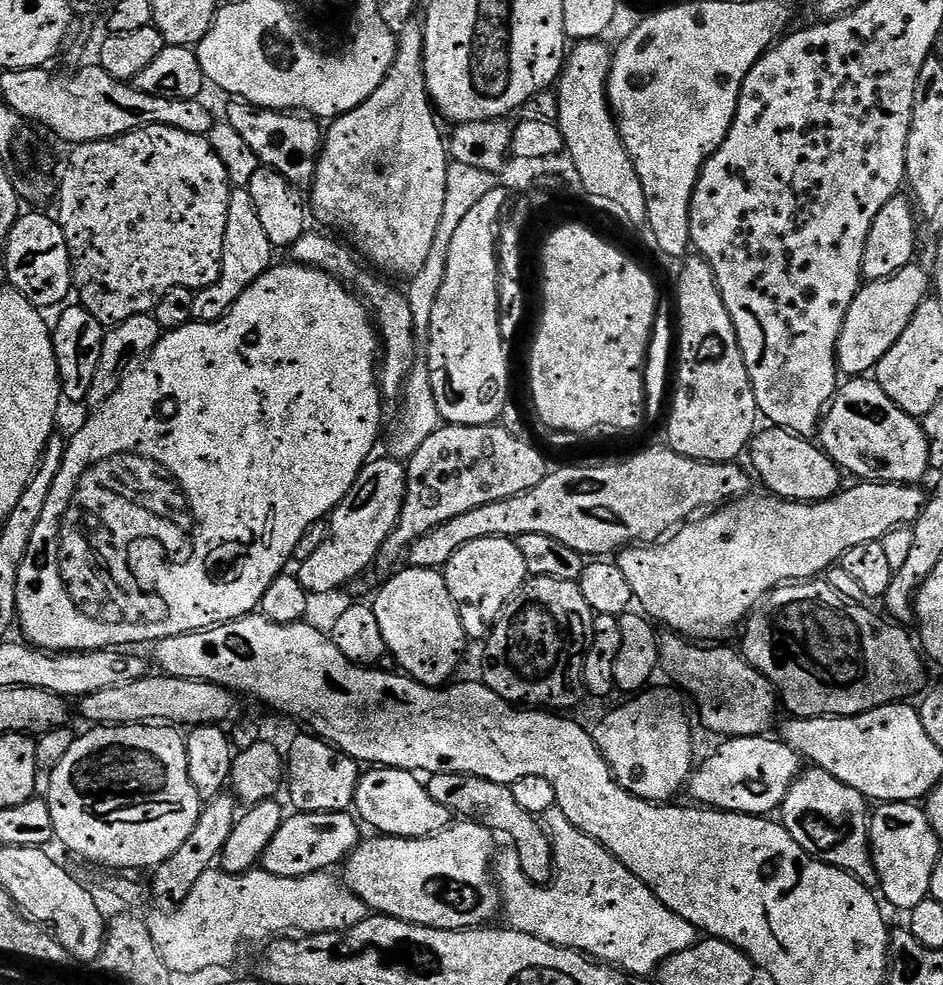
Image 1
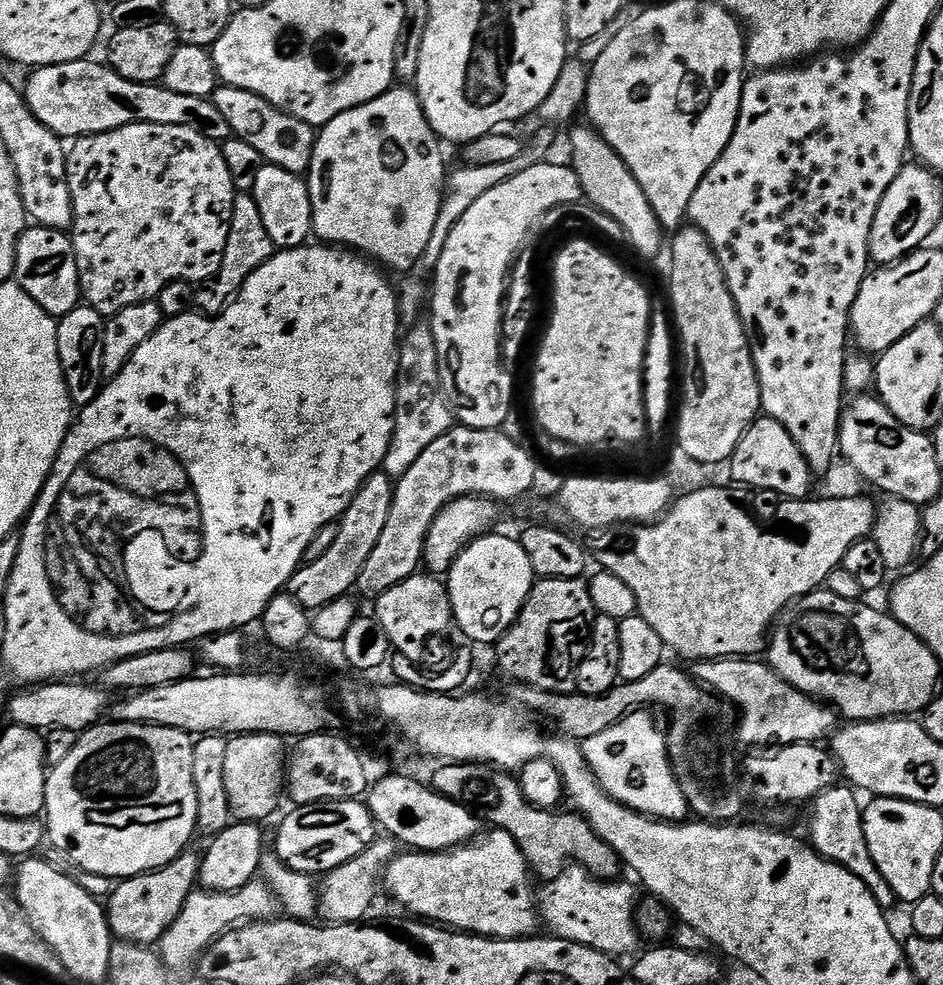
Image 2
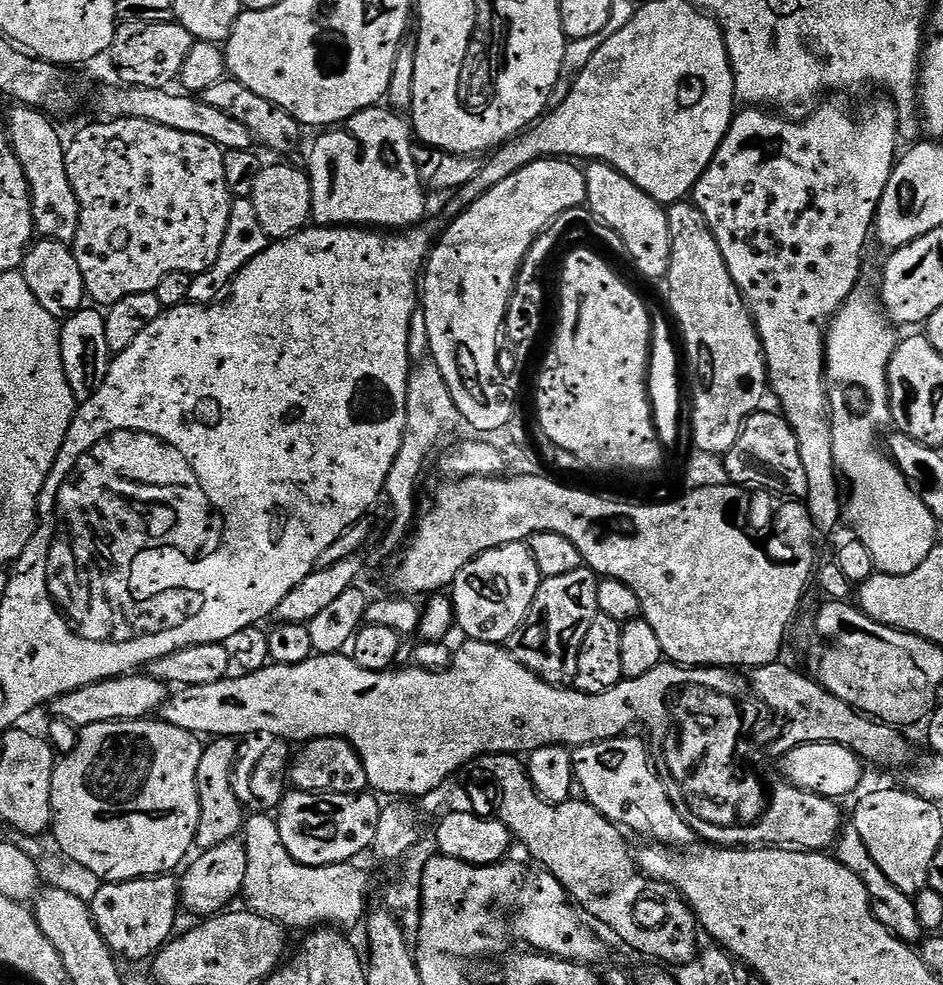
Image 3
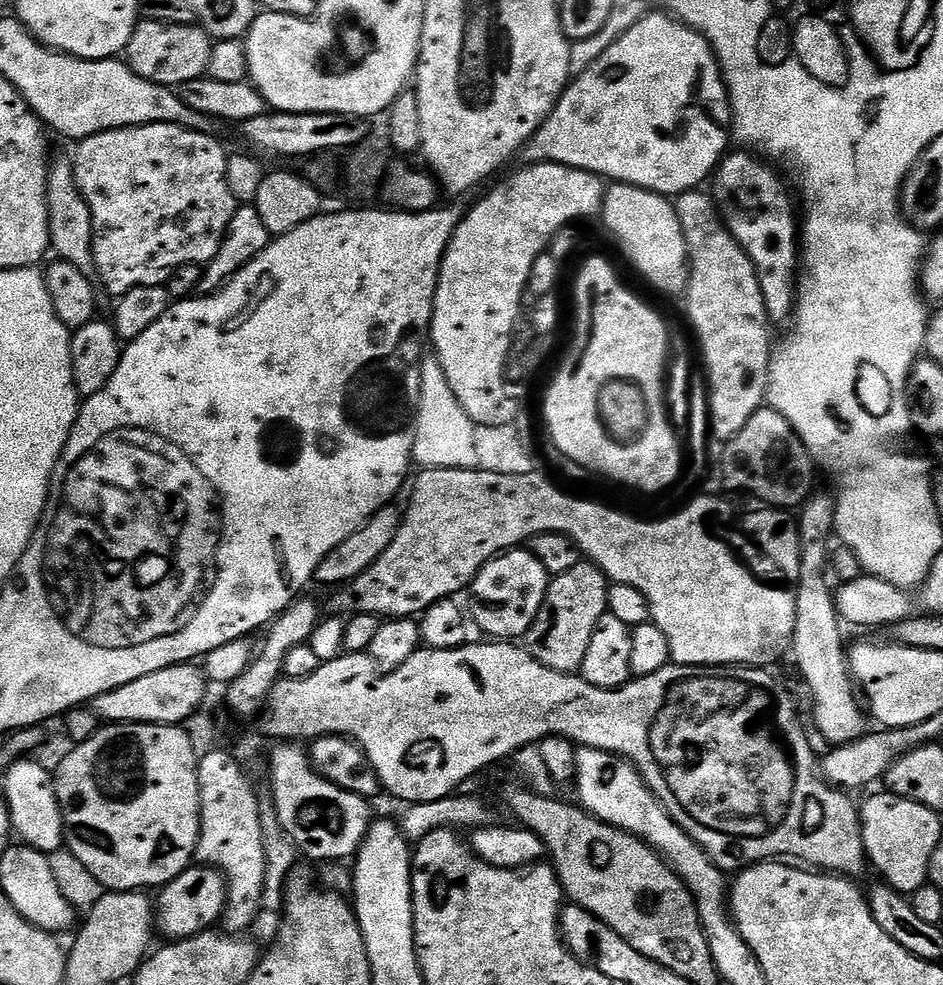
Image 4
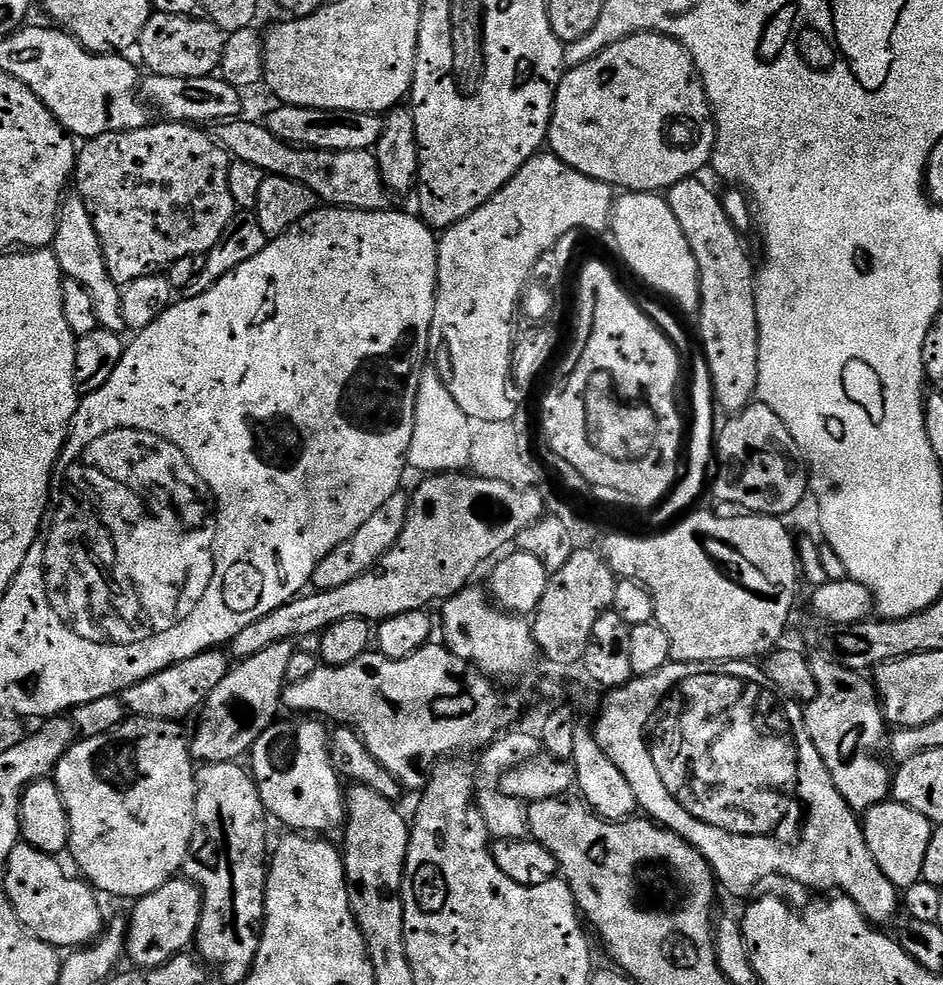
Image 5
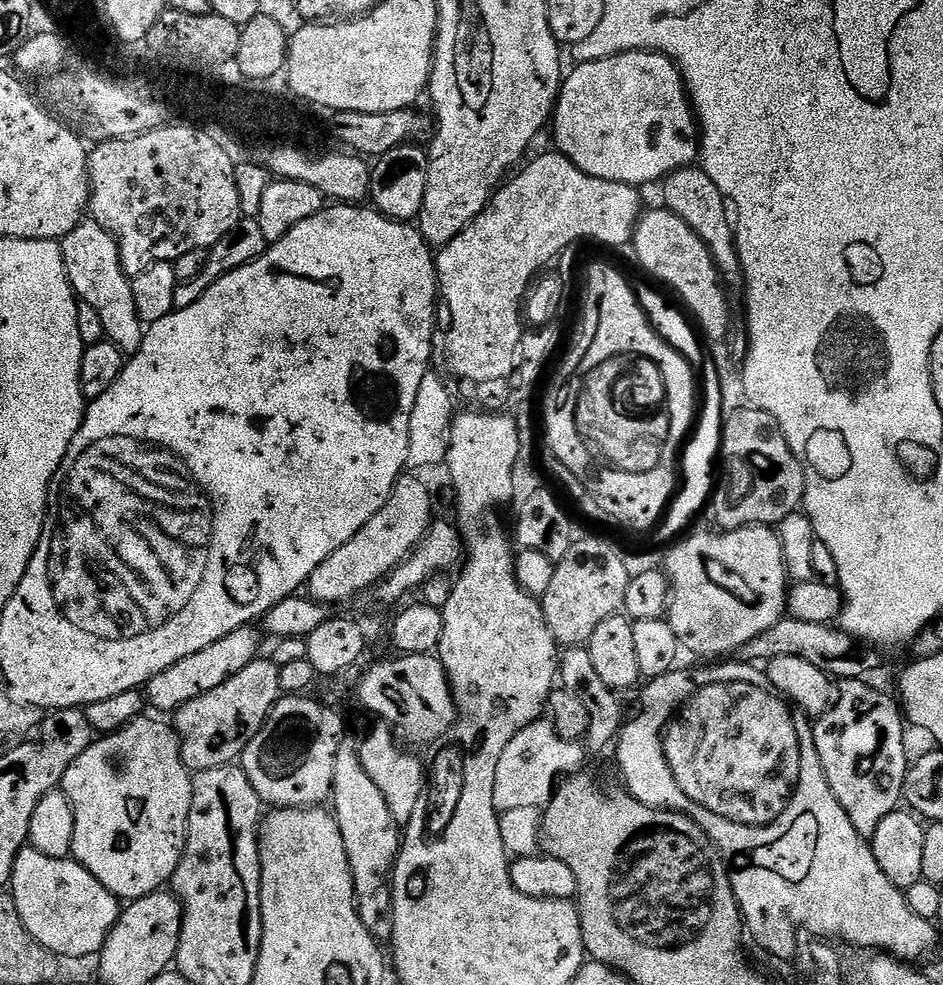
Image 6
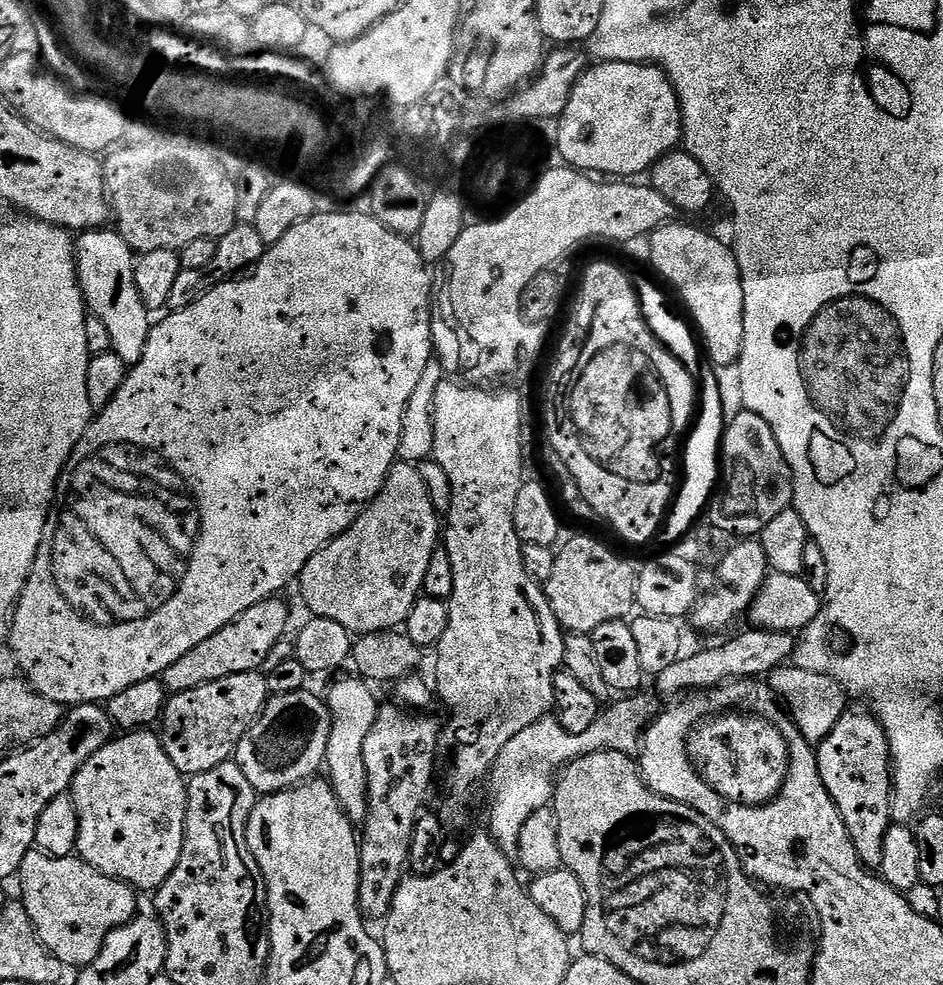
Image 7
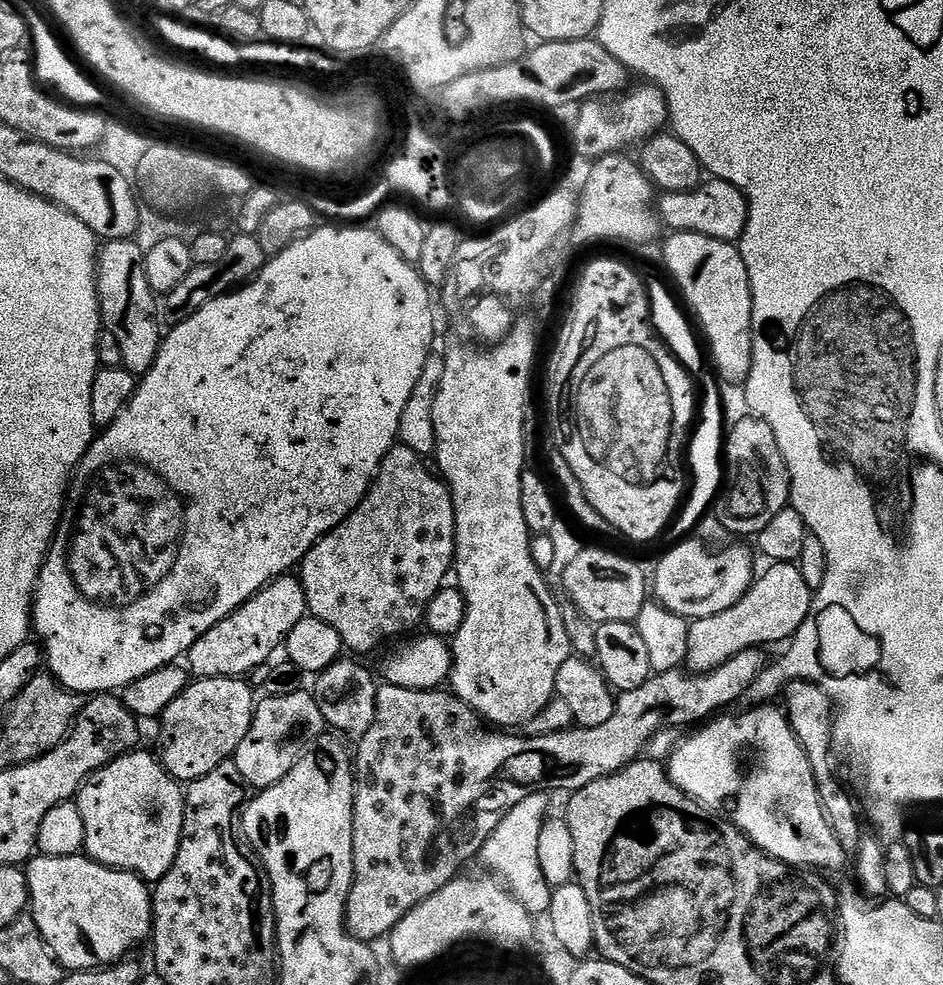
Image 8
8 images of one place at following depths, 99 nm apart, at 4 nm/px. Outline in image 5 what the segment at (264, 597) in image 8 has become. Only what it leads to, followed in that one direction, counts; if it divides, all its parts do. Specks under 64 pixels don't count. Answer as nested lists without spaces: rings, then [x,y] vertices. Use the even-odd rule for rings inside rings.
[[[213,650],[203,652],[194,658],[186,658],[177,664],[171,664],[166,670],[130,686],[123,692],[122,699],[125,709],[133,717],[145,716],[155,720],[187,721],[187,716],[203,708],[206,698],[214,694],[218,682],[226,678],[230,671],[229,657],[223,656],[223,651]],[[228,659],[228,660],[227,660]]]

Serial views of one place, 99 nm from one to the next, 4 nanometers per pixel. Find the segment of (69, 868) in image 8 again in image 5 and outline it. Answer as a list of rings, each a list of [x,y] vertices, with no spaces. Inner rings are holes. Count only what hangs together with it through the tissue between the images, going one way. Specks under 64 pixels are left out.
[[[23,842],[17,844],[8,859],[8,869],[2,878],[2,891],[10,898],[21,922],[39,940],[51,944],[57,950],[75,950],[91,944],[104,931],[106,916],[100,913],[100,904],[96,901],[98,896],[92,885],[80,878],[71,880],[58,861],[56,856],[48,856],[34,846]]]

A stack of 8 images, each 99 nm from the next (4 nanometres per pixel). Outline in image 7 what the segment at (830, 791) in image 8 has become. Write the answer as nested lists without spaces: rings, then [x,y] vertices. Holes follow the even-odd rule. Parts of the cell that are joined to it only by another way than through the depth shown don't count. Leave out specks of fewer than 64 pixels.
[[[795,666],[776,668],[771,676],[767,677],[766,684],[782,701],[788,715],[798,726],[802,738],[806,738],[806,742],[814,746],[819,746],[832,733],[834,726],[838,726],[838,722],[849,707],[845,685],[814,670],[802,670]]]

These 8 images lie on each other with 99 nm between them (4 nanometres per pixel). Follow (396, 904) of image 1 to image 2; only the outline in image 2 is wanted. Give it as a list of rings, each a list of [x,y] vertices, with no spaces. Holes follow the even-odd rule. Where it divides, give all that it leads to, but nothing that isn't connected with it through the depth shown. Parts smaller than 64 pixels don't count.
[[[499,830],[489,831],[489,836],[481,835],[479,838],[459,847],[446,852],[417,852],[415,850],[408,850],[397,855],[396,859],[392,860],[387,868],[382,872],[383,887],[388,887],[388,892],[401,904],[404,908],[409,908],[411,915],[416,918],[423,918],[428,922],[435,922],[440,926],[447,926],[452,930],[459,930],[469,933],[474,936],[491,936],[493,940],[523,940],[525,938],[532,938],[537,935],[536,927],[541,927],[542,916],[538,911],[538,904],[536,908],[536,900],[532,897],[532,892],[528,889],[528,871],[530,865],[528,859],[522,854],[522,850],[514,842],[514,838],[510,838],[510,834],[501,832]]]

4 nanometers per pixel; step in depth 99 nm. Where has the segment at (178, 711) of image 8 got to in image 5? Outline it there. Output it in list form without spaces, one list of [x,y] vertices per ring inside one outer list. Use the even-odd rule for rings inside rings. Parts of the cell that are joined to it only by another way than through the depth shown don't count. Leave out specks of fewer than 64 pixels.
[[[291,640],[266,646],[266,650],[259,654],[239,661],[226,674],[226,678],[218,682],[214,694],[210,694],[203,708],[199,709],[200,721],[196,724],[196,733],[190,736],[192,755],[197,761],[204,764],[231,764],[239,761],[243,752],[244,755],[251,753],[256,739],[281,715],[284,690],[288,684],[286,669],[293,651]]]

